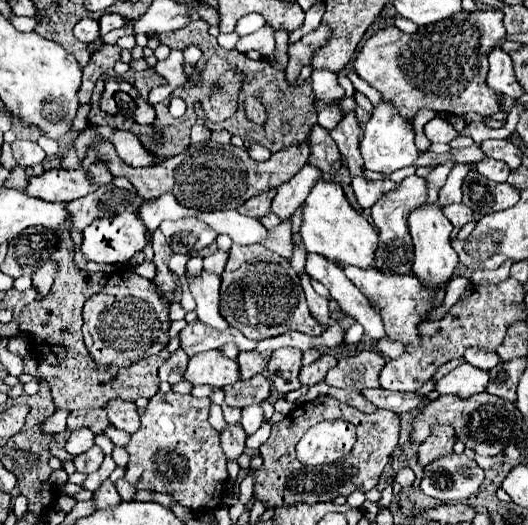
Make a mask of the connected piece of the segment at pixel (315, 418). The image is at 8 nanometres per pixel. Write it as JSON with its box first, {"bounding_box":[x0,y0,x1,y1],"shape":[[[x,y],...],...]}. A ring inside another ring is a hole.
{"bounding_box":[255,394,399,508],"shape":[[[329,394],[317,396],[311,402],[299,404],[291,414],[287,414],[279,424],[273,424],[269,440],[259,448],[263,466],[257,470],[255,494],[259,500],[267,502],[269,508],[293,502],[331,502],[337,496],[349,496],[355,490],[367,492],[379,484],[383,468],[387,466],[391,452],[399,442],[399,416],[390,410],[377,410],[375,414],[363,414],[357,408],[337,402]],[[323,420],[347,420],[357,426],[357,442],[349,456],[341,462],[341,474],[303,474],[303,464],[295,456],[295,444],[301,440],[303,432]]]}

